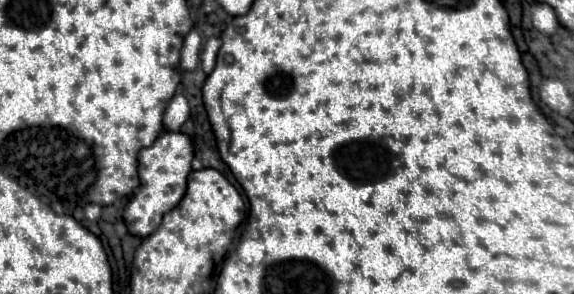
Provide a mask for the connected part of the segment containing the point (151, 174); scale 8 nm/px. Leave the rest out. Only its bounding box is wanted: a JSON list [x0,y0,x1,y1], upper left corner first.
[122,131,194,237]

